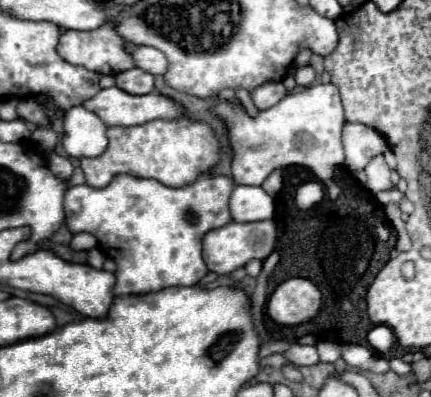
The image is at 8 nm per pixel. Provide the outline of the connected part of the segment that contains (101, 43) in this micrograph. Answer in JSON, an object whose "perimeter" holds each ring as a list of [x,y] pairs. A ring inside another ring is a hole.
{"perimeter":[[[101,26],[99,30],[93,30],[93,32],[67,30],[67,32],[63,32],[63,36],[59,38],[59,48],[57,48],[57,50],[59,50],[61,58],[65,58],[67,62],[85,66],[85,68],[89,68],[89,70],[100,74],[115,75],[134,67],[131,54],[125,52],[125,42],[123,42],[123,38],[119,38],[119,34],[115,34],[113,26]]]}

